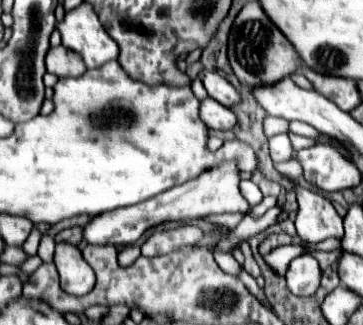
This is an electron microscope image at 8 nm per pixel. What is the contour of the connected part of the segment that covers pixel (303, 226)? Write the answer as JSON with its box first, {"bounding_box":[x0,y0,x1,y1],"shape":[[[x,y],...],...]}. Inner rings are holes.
{"bounding_box":[295,186,343,242],"shape":[[[303,186],[297,188],[299,210],[295,216],[295,228],[305,242],[321,242],[325,238],[343,238],[343,220],[333,204],[317,192]]]}

